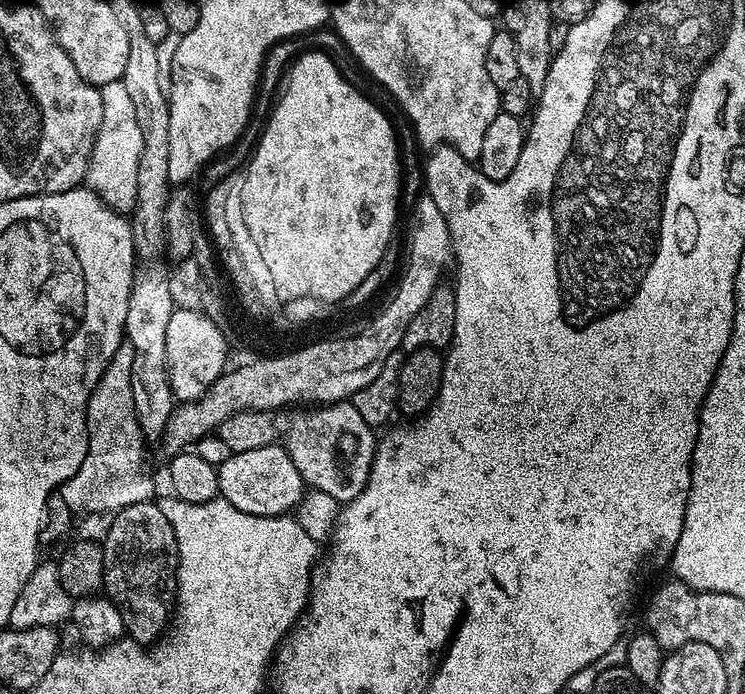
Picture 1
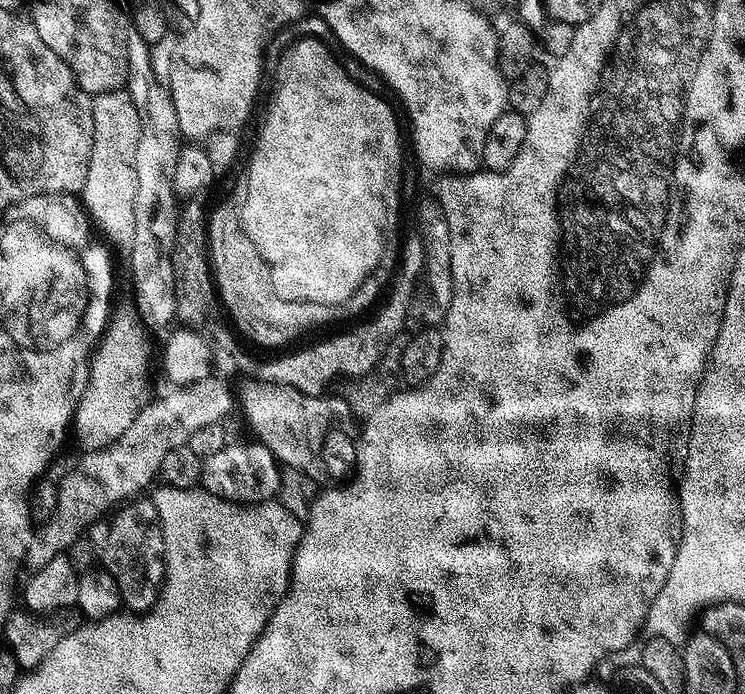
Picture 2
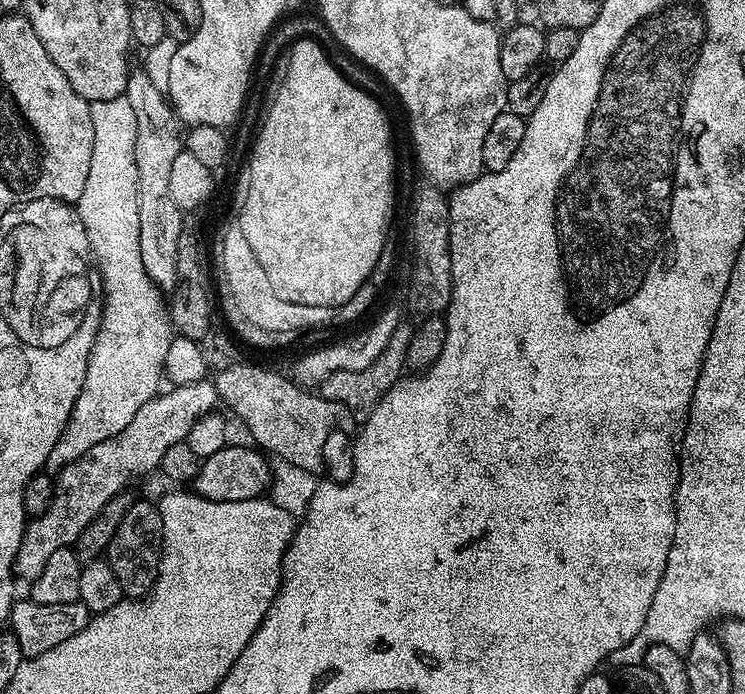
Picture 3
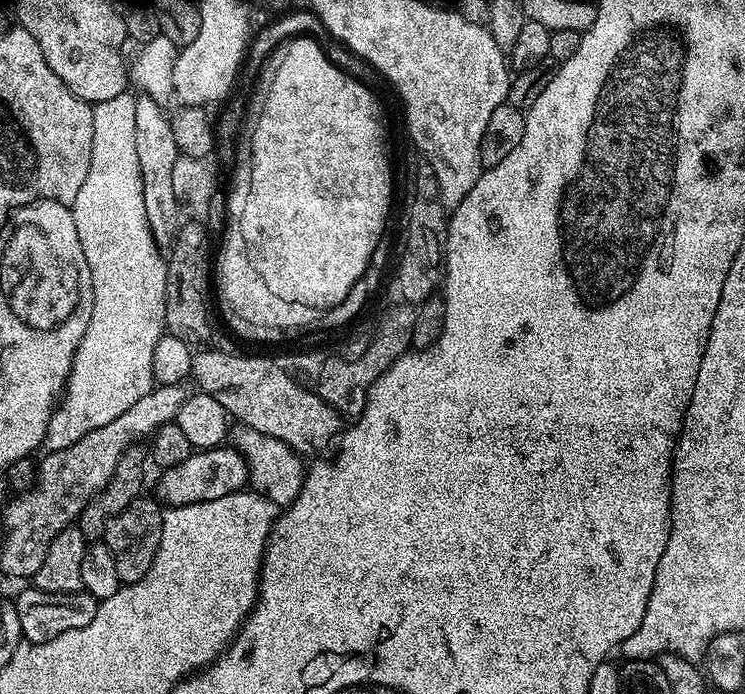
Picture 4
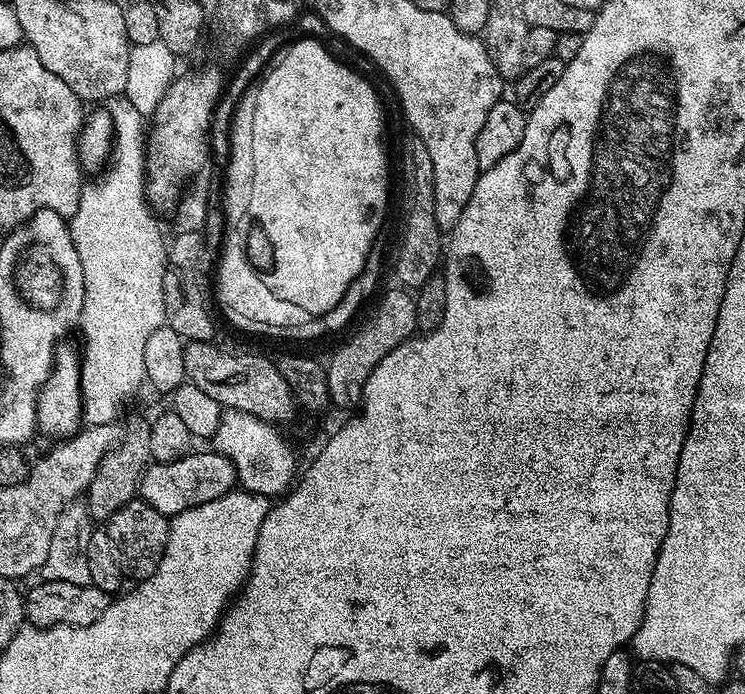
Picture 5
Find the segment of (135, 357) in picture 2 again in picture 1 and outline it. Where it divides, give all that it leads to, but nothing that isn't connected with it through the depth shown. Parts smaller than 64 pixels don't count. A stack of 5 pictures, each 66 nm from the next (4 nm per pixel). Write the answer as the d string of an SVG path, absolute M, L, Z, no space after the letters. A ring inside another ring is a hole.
M126 342L122 343L88 399L88 456L84 459L82 471L58 489L58 496L64 499L63 507L69 508L73 514L115 514L126 506L146 504L153 499L152 480L144 476L140 456L136 453L136 443L141 443L142 437L134 414L133 370L134 350Z

